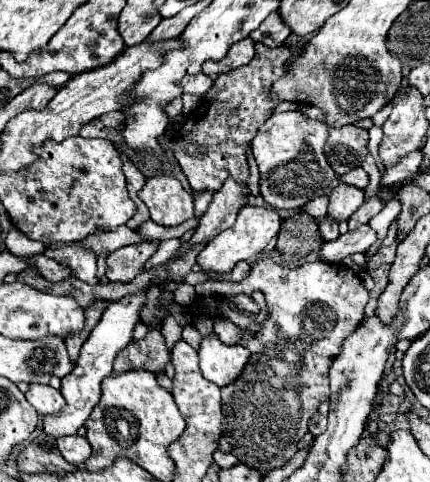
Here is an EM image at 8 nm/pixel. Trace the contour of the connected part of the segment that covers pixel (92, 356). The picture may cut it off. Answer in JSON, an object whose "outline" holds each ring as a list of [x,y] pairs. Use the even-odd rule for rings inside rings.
{"outline":[[[145,290],[133,296],[125,296],[119,302],[111,302],[107,306],[107,312],[103,312],[99,324],[93,328],[87,342],[83,344],[79,358],[75,362],[75,368],[61,380],[61,394],[67,400],[65,408],[55,414],[43,416],[43,432],[47,436],[55,436],[55,438],[69,436],[69,434],[75,434],[77,428],[85,424],[87,416],[91,414],[91,410],[97,406],[101,398],[101,380],[111,374],[117,352],[123,350],[131,342],[131,332],[135,324],[139,322],[139,312],[141,312],[143,302],[145,302]]]}

